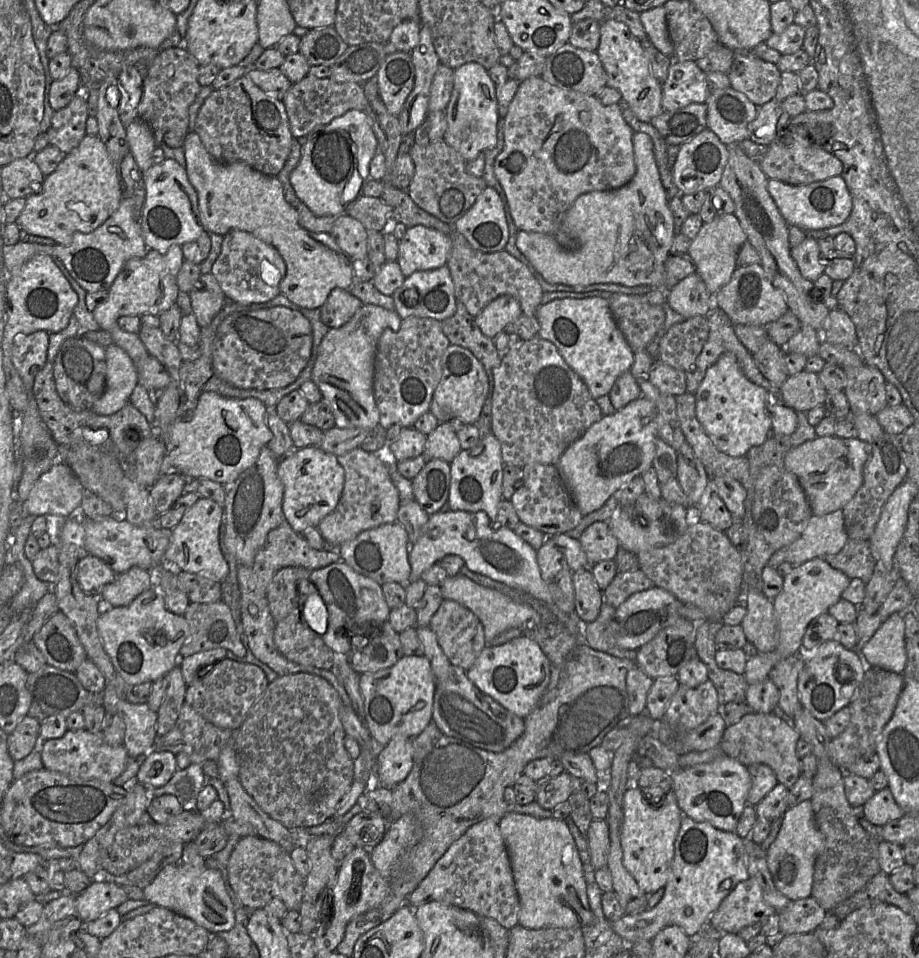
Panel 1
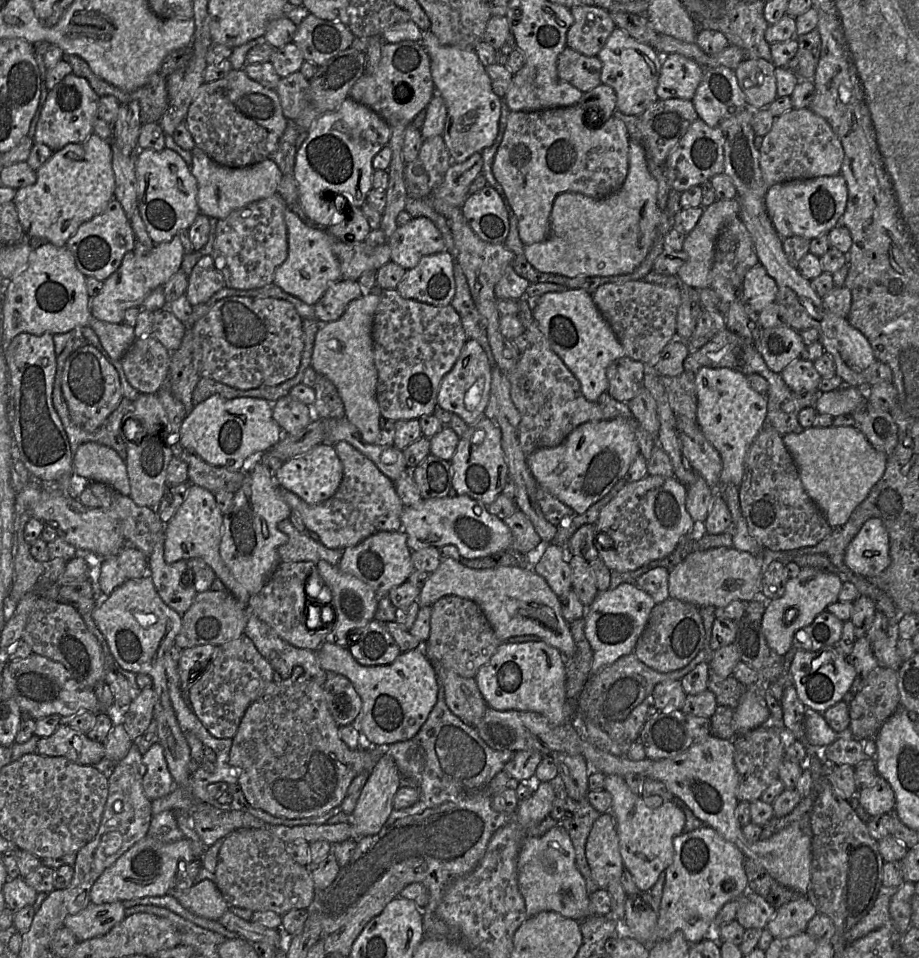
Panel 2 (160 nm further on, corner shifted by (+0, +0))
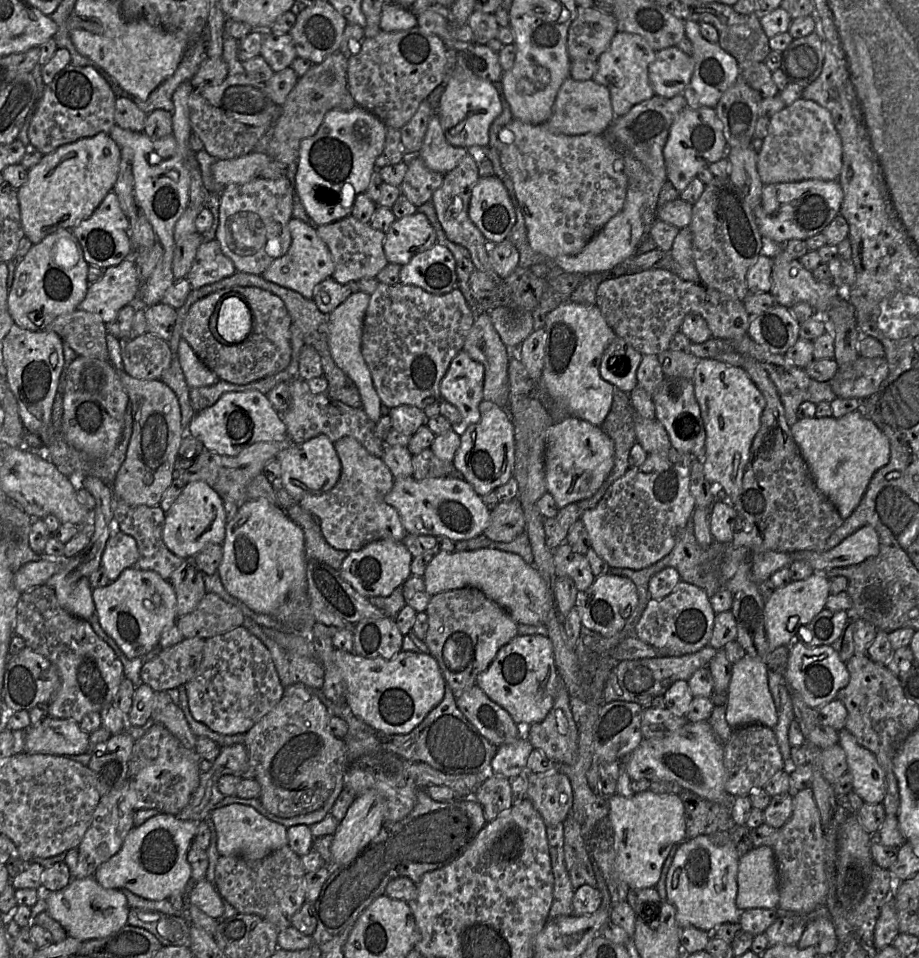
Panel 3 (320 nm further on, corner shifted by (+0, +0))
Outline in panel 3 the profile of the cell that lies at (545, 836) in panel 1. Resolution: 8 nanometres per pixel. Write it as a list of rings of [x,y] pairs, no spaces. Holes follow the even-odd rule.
[[[698,835],[679,845],[666,877],[666,892],[681,929],[693,926],[712,933],[722,923],[739,923],[744,911],[736,906],[739,859],[733,842],[717,845],[709,835]]]

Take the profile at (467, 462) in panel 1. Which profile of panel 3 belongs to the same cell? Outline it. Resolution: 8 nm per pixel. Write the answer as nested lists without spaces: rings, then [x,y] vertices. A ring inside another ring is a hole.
[[[482,400],[480,421],[470,424],[461,435],[453,466],[463,475],[479,496],[506,484],[514,474],[514,426],[510,414],[492,401]]]

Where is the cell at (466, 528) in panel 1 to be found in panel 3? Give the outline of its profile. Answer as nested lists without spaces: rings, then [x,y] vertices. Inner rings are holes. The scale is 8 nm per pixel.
[[[394,478],[393,487],[384,501],[397,510],[405,531],[410,534],[445,536],[457,542],[483,534],[490,523],[490,510],[462,478]]]

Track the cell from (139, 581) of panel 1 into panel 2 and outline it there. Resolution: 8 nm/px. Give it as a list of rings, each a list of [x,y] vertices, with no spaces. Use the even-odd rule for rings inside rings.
[[[126,544],[118,553],[103,558],[98,587],[105,595],[110,595],[127,580],[143,577],[147,572],[147,556],[135,546]]]

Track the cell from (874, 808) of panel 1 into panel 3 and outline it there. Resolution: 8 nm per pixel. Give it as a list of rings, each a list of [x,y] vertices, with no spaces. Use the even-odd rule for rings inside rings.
[[[846,729],[838,731],[845,751],[848,771],[853,776],[853,791],[869,804],[882,804],[886,795],[886,777],[876,757],[856,741]]]

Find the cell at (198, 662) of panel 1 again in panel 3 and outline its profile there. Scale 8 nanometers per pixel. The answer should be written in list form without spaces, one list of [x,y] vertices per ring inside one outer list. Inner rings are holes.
[[[184,638],[181,642],[166,647],[157,647],[156,650],[142,657],[148,657],[143,664],[140,677],[143,683],[148,684],[154,691],[167,691],[185,685],[196,673],[203,658],[205,639]]]

